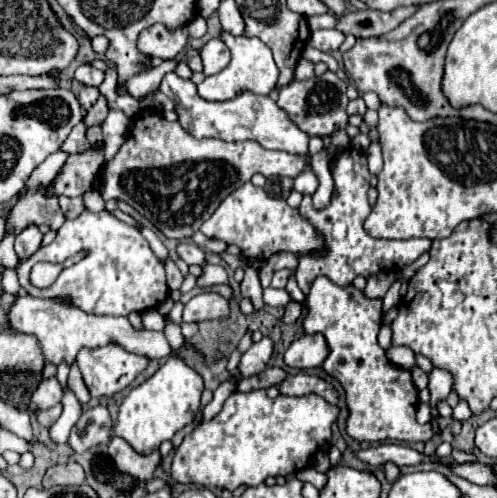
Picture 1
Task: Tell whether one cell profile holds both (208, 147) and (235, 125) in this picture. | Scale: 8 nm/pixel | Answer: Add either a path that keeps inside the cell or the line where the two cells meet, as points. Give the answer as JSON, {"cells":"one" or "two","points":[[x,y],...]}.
{"cells":"two","points":[[178,121],[196,139],[220,138],[229,142],[256,140],[263,148],[294,153],[294,155],[302,156],[307,160]]}

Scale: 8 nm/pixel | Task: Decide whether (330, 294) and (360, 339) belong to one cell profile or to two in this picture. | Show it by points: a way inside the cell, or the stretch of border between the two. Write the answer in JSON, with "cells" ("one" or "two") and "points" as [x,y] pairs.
{"cells":"one","points":[[341,295],[346,317],[339,329]]}

